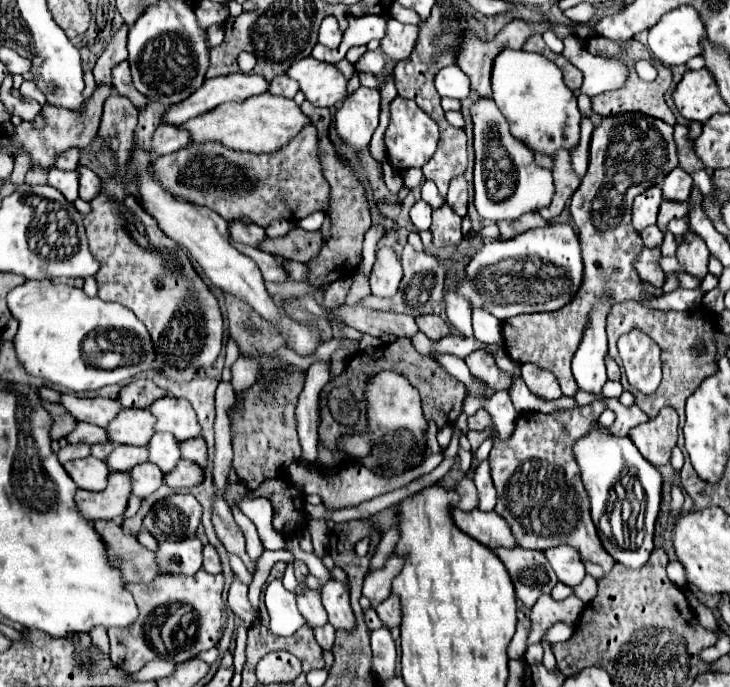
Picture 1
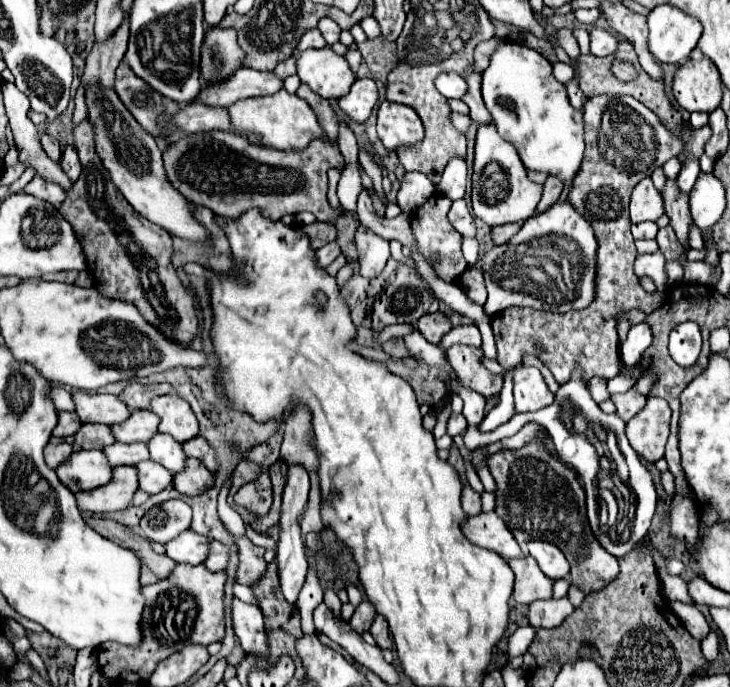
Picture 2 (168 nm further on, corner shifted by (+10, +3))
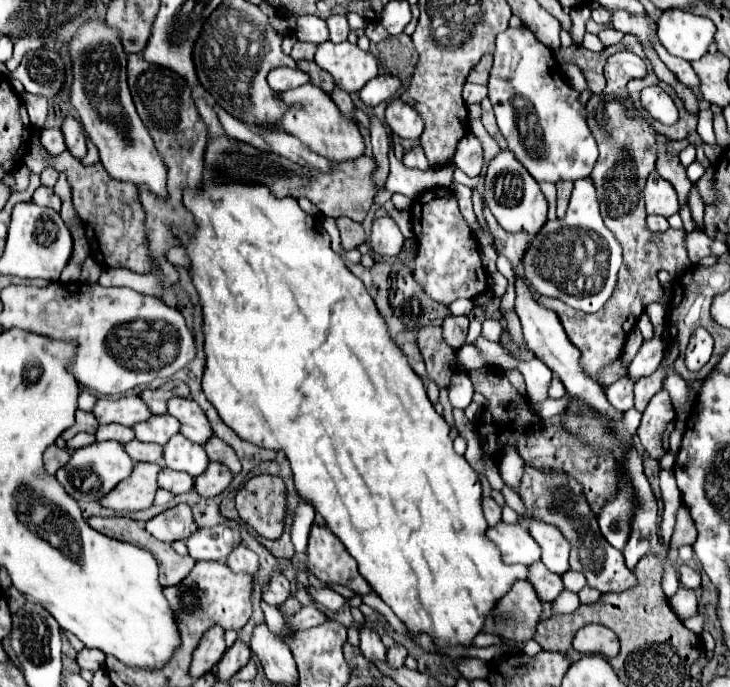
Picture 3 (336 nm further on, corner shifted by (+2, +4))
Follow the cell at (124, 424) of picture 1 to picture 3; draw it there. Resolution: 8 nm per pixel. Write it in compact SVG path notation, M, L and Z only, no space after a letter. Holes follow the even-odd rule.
M161 414L161 416L151 416L149 420L133 426L135 438L141 442L155 442L155 444L167 444L171 436L179 432L181 424L177 418L171 414Z

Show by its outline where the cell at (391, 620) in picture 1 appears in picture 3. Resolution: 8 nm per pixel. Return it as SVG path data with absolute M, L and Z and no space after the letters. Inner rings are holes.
M401 644L387 650L387 662L391 664L391 668L405 666L405 658L407 658L407 648L401 646Z

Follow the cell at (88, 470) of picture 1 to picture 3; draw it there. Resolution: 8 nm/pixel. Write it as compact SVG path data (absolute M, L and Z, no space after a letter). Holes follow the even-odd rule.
M113 440L109 442L95 442L89 446L83 446L75 450L69 458L69 462L59 468L55 474L59 484L65 488L65 492L75 498L77 502L99 502L105 494L109 494L121 480L125 480L135 468L135 462L129 460L129 454L125 448Z

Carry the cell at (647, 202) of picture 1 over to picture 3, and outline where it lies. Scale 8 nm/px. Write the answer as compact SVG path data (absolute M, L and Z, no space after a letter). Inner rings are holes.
M651 172L645 186L645 204L647 214L661 214L661 216L673 216L679 212L677 204L677 192L669 180L663 180L657 176L657 172Z

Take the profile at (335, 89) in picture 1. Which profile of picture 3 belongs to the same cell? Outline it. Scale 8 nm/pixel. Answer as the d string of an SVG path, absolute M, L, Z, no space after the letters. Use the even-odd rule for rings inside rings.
M327 40L327 42L319 44L317 54L315 54L315 62L323 70L327 70L335 78L335 84L339 84L347 92L359 92L371 78L375 78L379 74L379 60L377 60L377 56L373 56L371 52L363 52L357 44L351 44L351 42L333 44L333 42Z

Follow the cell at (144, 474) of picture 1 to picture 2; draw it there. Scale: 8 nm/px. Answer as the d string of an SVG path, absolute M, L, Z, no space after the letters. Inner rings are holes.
M151 459L141 461L141 465L137 465L135 469L139 473L139 489L149 493L149 495L159 493L159 491L163 491L165 487L171 485L171 479L173 479L171 473Z

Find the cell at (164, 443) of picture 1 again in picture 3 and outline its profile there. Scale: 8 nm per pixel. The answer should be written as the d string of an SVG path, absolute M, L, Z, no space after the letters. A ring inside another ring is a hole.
M175 434L173 440L165 444L163 460L165 460L165 466L169 466L171 470L181 470L191 476L199 476L201 472L205 472L209 464L209 458L203 446L187 440L183 434Z

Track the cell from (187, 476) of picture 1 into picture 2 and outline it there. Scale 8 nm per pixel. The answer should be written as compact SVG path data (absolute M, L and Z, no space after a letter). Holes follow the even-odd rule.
M187 459L181 473L173 473L173 489L183 495L199 495L213 485L213 475L197 459Z

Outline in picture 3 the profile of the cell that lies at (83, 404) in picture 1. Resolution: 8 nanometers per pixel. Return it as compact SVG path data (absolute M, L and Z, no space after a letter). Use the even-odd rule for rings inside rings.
M123 396L119 400L99 398L93 408L93 414L97 416L99 424L117 422L123 426L133 426L153 416L147 404L139 396Z

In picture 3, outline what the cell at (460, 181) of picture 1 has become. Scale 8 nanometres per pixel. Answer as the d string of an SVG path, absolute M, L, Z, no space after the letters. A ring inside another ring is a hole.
M469 132L469 136L465 136L465 140L461 140L461 144L457 144L453 162L467 176L471 176L471 178L479 176L481 166L483 166L483 146L473 132Z

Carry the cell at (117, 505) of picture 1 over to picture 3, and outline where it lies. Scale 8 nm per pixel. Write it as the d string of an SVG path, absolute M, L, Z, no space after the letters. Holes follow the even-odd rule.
M147 462L135 464L133 474L125 482L117 484L117 488L113 488L101 500L101 506L111 510L123 510L123 512L149 508L159 488L157 484L159 472L161 472L159 464L147 464Z

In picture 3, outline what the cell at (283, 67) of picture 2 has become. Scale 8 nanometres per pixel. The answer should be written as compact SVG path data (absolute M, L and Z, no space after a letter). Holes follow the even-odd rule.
M295 42L293 50L291 50L291 56L293 60L313 60L315 56L315 50L317 50L317 44L309 44L309 42Z

